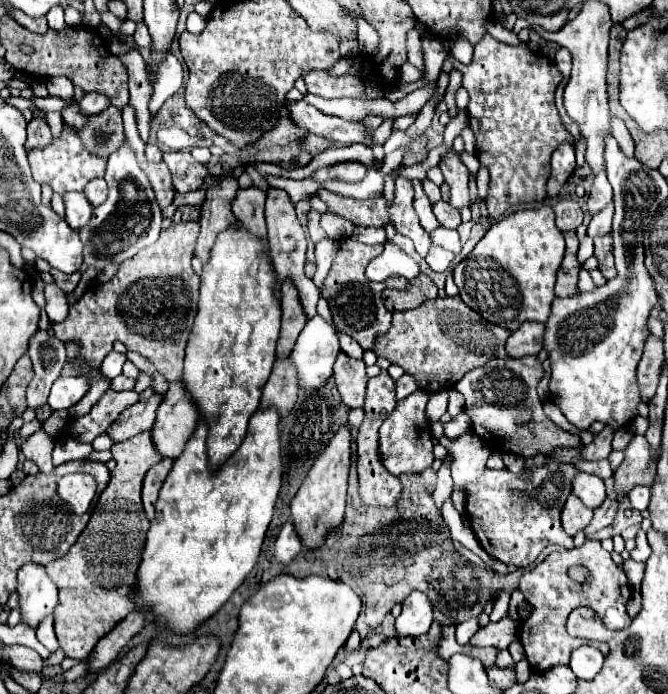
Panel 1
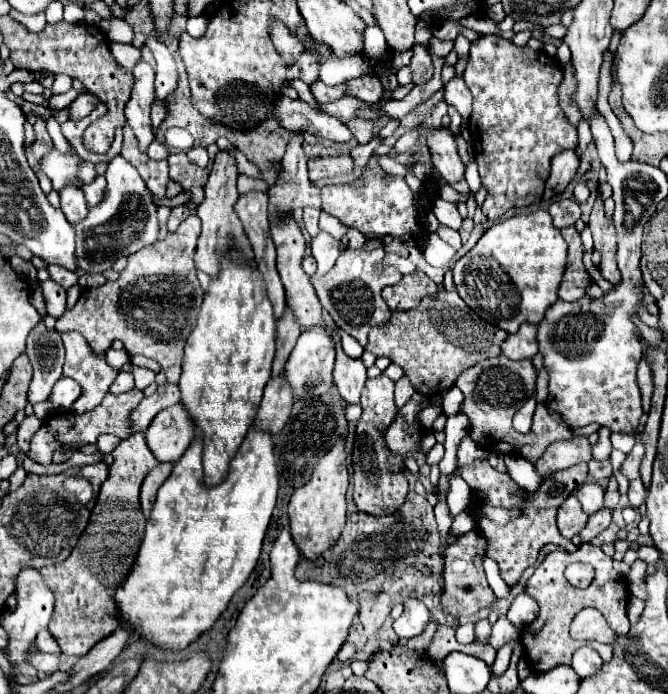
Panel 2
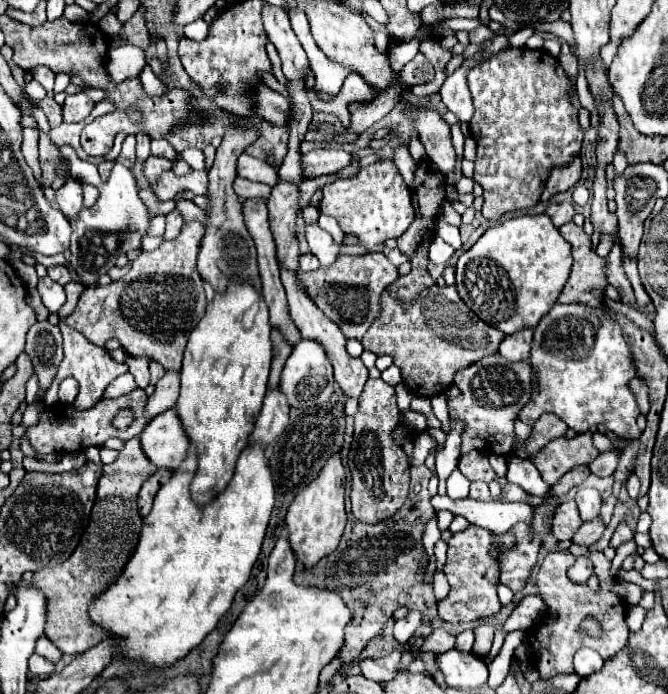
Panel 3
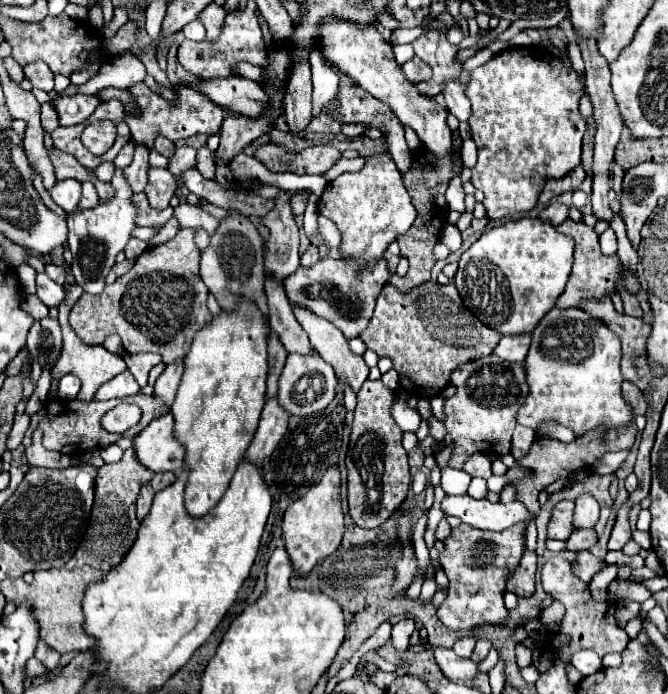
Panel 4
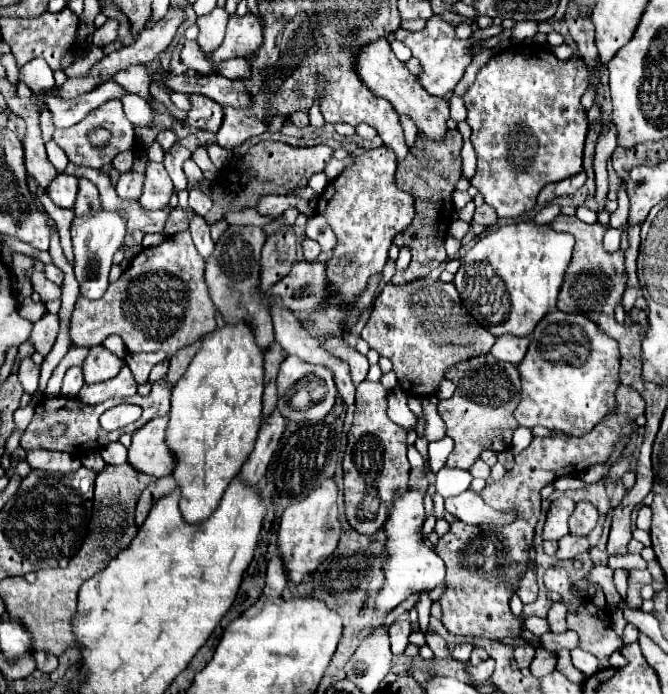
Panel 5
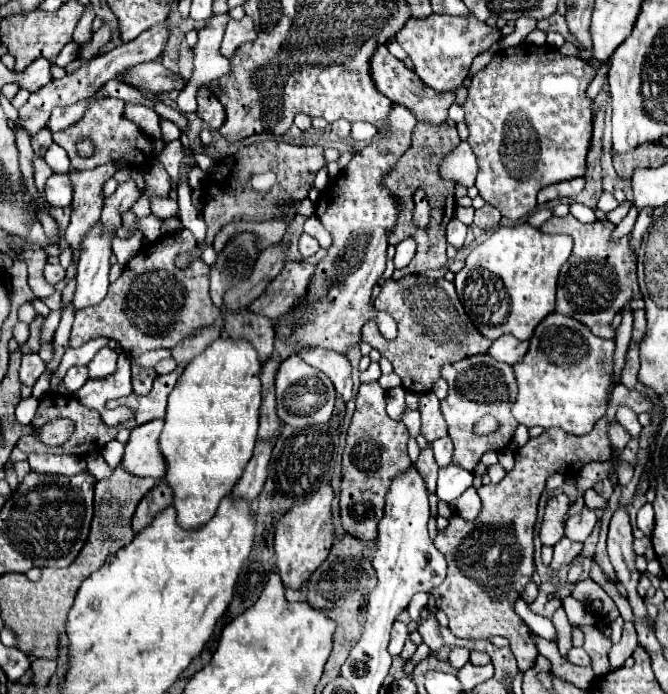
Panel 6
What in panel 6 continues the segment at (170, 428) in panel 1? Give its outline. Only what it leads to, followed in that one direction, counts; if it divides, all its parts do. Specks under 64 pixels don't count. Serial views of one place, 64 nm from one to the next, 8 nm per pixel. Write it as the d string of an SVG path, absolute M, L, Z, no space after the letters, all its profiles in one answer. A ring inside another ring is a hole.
M152 420L140 428L130 432L130 440L124 446L122 468L132 472L134 476L150 476L150 478L164 478L166 462L160 454L158 436L162 432L164 420Z

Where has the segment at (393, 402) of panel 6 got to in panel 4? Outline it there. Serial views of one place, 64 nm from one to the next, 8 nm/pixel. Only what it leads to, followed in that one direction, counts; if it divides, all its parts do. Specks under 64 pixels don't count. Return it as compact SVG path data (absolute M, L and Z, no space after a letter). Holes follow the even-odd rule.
M396 394L394 406L392 406L392 418L398 422L398 426L404 432L416 432L420 426L420 414L412 408L408 408L408 404L404 404L404 400Z

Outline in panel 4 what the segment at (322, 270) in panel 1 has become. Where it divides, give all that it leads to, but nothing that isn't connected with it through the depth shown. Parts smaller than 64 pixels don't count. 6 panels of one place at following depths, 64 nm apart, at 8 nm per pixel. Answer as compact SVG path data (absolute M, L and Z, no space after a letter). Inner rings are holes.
M310 194L308 206L306 206L306 210L304 210L304 230L306 230L306 236L310 238L310 242L320 248L320 256L324 258L324 256L328 254L328 248L316 238L316 218L318 218L316 204L318 204L318 196L316 196L316 194Z

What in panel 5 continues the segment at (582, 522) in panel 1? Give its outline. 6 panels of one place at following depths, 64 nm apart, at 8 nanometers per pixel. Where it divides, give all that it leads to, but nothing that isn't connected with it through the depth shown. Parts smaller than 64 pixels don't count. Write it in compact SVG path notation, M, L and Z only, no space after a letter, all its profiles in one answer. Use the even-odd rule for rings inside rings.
M568 496L556 498L548 508L542 538L544 540L554 540L554 542L564 538L568 534L568 518L570 518L572 510L574 510L574 502Z

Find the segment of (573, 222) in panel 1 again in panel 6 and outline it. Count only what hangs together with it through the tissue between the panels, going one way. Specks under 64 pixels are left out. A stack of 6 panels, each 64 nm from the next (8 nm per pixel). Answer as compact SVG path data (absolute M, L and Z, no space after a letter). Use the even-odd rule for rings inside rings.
M538 210L538 212L534 212L534 214L530 214L524 222L526 224L530 224L530 226L536 226L536 228L540 228L548 218L552 216L552 212L550 210Z

